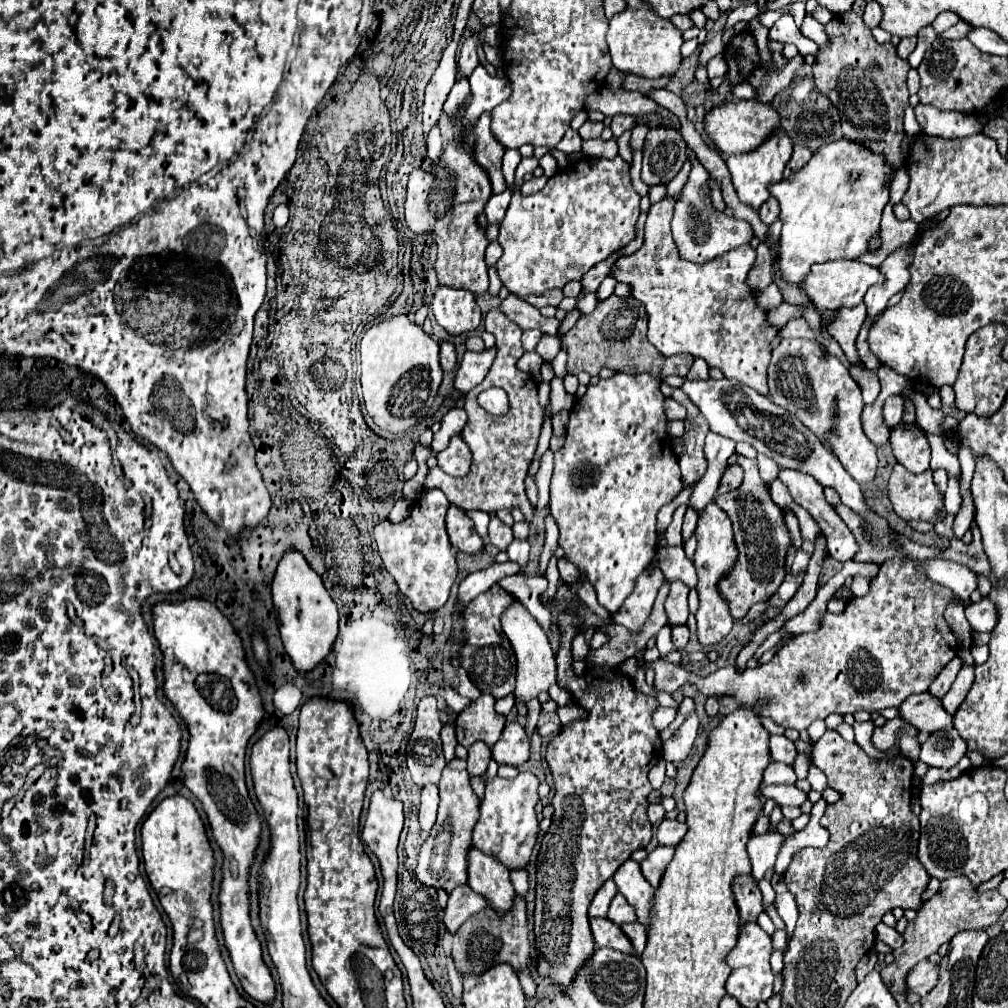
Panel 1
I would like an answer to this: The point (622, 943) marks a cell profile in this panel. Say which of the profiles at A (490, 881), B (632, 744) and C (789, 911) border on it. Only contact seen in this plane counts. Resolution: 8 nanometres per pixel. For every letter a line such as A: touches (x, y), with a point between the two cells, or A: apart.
A: apart
B: touches (591, 933)
C: apart

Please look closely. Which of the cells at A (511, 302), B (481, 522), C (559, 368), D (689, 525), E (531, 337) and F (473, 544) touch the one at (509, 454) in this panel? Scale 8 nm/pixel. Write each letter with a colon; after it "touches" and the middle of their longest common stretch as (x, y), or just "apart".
A: touches (511, 320)
B: touches (478, 510)
C: apart
D: apart
E: touches (521, 342)
F: touches (458, 506)

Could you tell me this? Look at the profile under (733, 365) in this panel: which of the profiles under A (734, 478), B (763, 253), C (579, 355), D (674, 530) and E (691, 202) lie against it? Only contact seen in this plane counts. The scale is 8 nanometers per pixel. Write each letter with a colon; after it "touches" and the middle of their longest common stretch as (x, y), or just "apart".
A: apart
B: touches (749, 271)
C: touches (647, 329)
D: apart
E: touches (678, 250)

